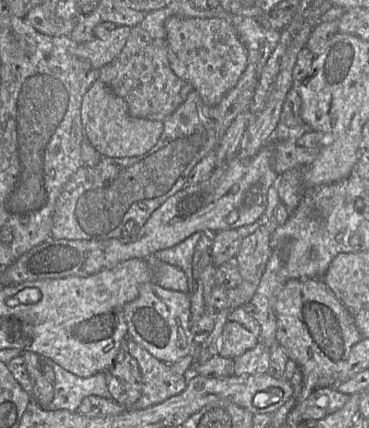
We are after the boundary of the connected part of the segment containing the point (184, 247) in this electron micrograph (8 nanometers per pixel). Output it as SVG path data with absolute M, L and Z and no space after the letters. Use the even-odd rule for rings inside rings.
M195 232L181 243L167 249L159 250L152 256L160 261L176 266L184 271L189 291L193 287L193 256L196 244L204 232Z

